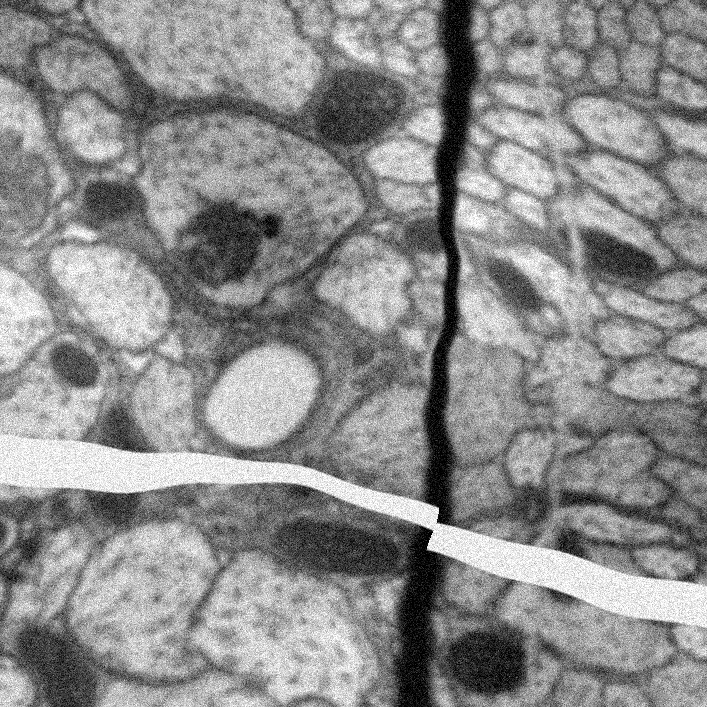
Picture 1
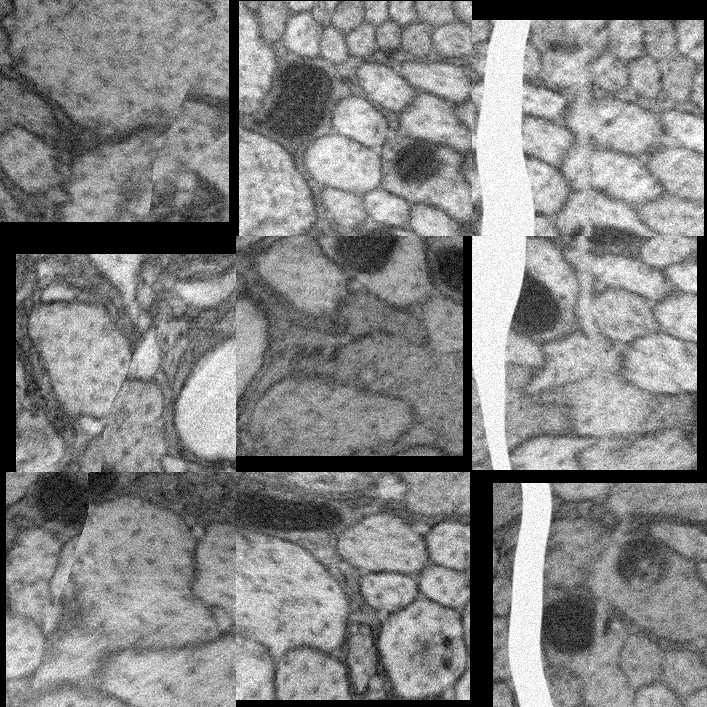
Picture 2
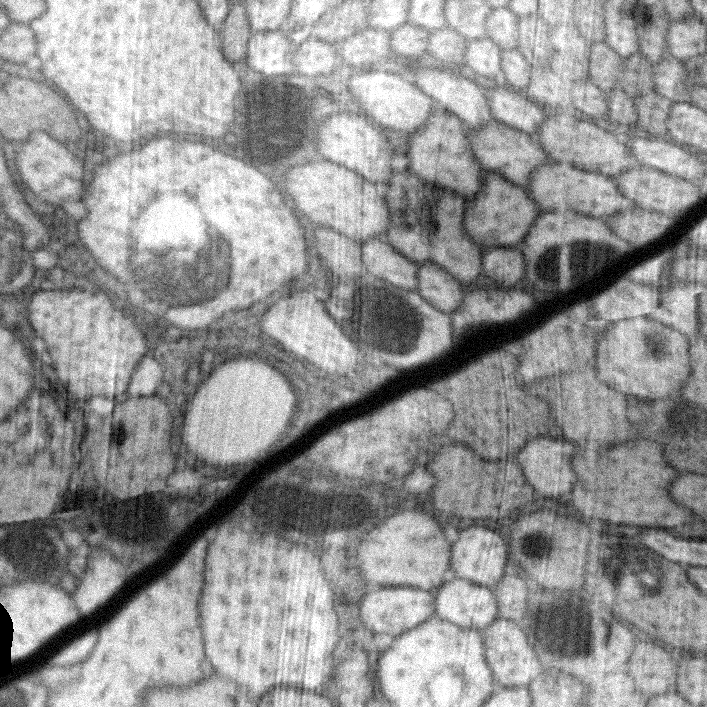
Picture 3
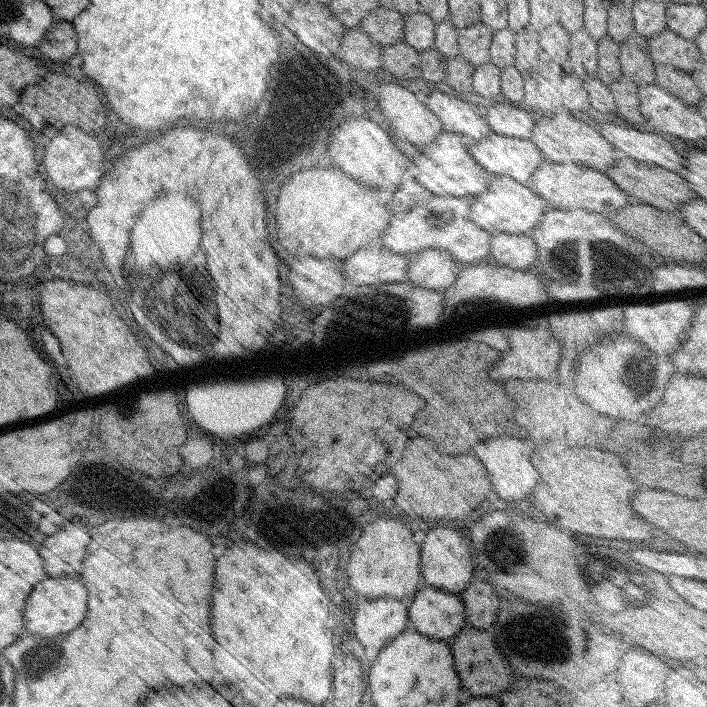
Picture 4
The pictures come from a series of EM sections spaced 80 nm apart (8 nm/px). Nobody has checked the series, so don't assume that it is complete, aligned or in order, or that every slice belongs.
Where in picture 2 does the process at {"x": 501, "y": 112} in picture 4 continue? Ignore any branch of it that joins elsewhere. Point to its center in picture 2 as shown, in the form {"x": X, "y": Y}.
{"x": 542, "y": 103}

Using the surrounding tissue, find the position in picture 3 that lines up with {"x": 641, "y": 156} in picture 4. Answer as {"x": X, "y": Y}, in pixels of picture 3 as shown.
{"x": 648, "y": 162}

